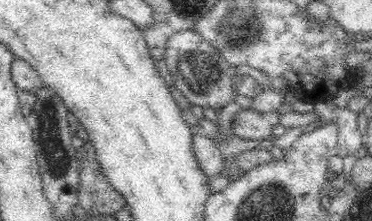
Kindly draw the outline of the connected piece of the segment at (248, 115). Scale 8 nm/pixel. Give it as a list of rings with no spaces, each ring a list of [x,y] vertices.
[[[253,108],[242,109],[231,123],[231,132],[239,139],[261,141],[273,138],[272,129],[279,123],[279,111],[257,112]]]

